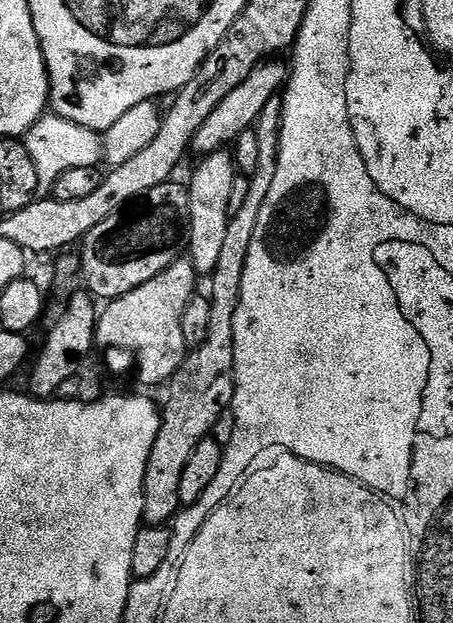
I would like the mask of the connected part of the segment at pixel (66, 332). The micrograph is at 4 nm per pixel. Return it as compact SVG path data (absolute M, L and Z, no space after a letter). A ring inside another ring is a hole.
M81 292L71 295L66 310L59 315L58 322L51 327L50 334L46 337L46 346L39 353L34 370L30 373L29 392L33 396L43 399L57 398L60 387L71 379L76 371L80 371L81 365L95 352L93 349L96 349L100 309L89 292Z

